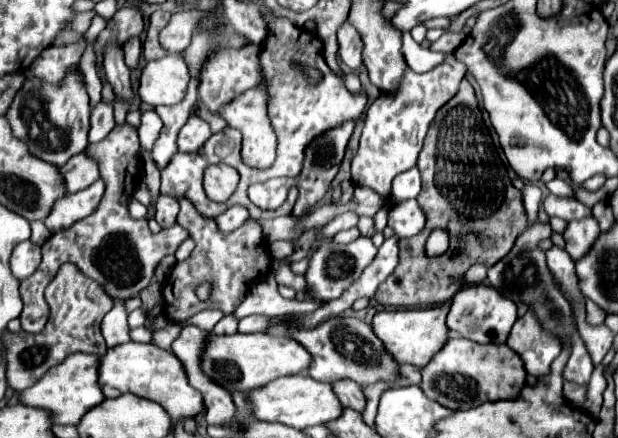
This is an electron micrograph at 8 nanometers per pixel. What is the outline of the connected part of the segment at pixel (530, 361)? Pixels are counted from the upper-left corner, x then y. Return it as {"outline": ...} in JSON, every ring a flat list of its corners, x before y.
{"outline":[[526,312,516,320,506,344,522,358,524,370,532,376,548,374,550,362,560,354,558,340,554,336,548,336,548,332,544,332,540,324,536,324,532,312]]}

